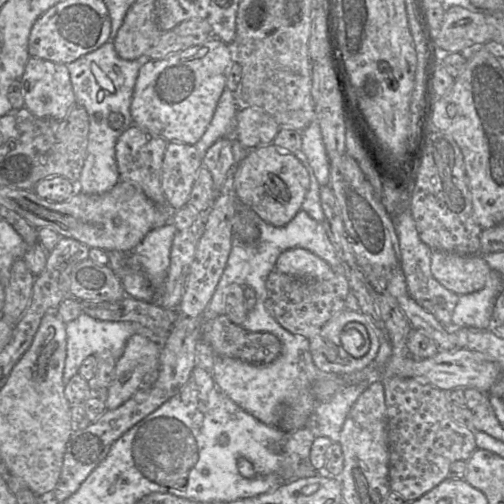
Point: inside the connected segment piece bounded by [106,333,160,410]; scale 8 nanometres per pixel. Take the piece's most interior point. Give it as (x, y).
(141, 353)

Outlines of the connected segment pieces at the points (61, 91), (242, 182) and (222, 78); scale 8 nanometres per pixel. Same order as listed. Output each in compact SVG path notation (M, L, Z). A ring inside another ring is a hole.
M30 56L20 81L23 86L24 107L36 117L64 119L76 102L66 64Z
M273 143L250 150L248 155L234 167L233 181L238 201L254 211L263 221L275 227L285 226L301 210L310 183L307 170L296 156L278 149Z
M218 38L164 59L148 60L141 66L134 87L130 107L133 124L167 142L195 145L213 118L233 61L232 45Z

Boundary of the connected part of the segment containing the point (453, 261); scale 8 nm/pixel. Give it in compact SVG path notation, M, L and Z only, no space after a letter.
M432 251L430 269L435 280L458 295L482 289L491 271L480 254L461 255L445 251Z

